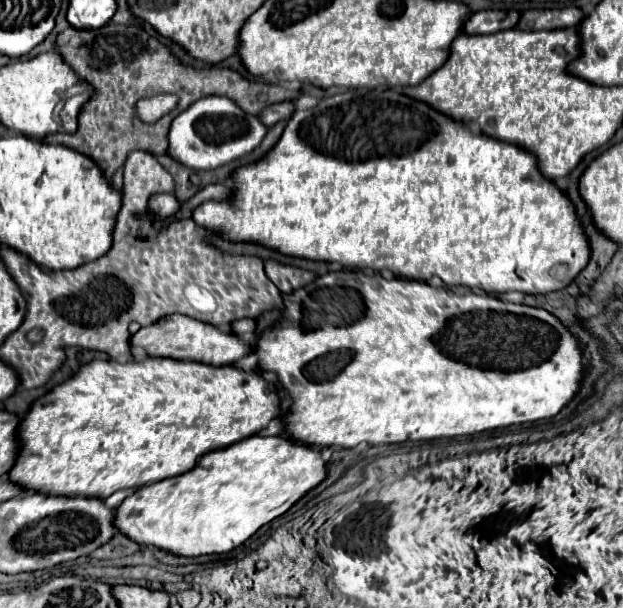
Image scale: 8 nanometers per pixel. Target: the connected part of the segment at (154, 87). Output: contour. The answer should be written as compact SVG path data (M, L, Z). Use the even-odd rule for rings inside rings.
M106 24L96 30L66 28L56 36L56 50L60 52L62 60L94 88L94 94L82 106L78 116L78 130L74 134L48 134L42 138L42 142L64 144L84 156L90 156L108 180L124 164L132 150L144 150L154 156L164 154L170 120L204 96L226 96L248 114L258 114L270 104L294 100L300 96L298 90L284 90L278 84L244 80L238 72L226 68L186 68L170 54L164 44L160 44L156 38L150 38L140 26ZM158 92L180 96L176 110L154 124L140 122L134 116L136 100Z

